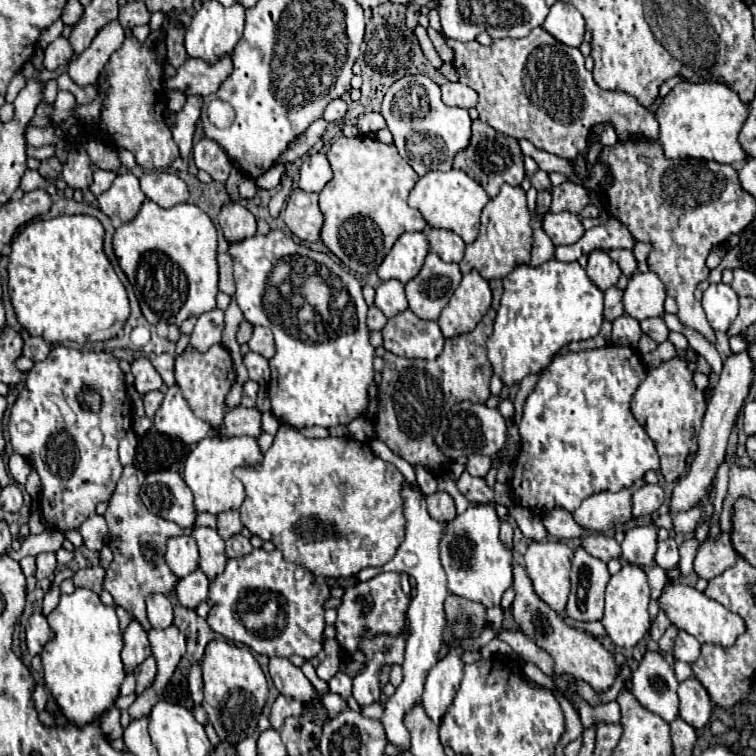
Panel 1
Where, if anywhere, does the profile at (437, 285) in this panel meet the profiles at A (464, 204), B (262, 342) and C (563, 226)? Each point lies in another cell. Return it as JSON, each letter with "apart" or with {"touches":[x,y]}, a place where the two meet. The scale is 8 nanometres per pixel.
{"A":"apart","B":"apart","C":"apart"}

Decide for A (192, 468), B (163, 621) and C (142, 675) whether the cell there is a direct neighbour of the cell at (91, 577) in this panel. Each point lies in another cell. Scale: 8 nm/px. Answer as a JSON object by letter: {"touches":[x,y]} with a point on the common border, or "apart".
{"A":"apart","B":"apart","C":"apart"}

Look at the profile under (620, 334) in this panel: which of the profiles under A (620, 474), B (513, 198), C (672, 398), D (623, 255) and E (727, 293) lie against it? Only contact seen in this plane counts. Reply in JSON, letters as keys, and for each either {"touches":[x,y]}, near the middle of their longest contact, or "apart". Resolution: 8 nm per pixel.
{"A":{"touches":[624,346]},"B":"apart","C":"apart","D":"apart","E":"apart"}

